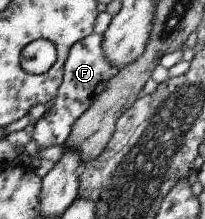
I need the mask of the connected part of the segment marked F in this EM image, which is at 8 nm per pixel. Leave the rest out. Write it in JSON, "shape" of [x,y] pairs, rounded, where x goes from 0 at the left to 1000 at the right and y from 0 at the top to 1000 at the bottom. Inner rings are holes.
{"shape":[[[473,151],[420,160],[395,187],[366,192],[337,228],[312,288],[307,361],[283,420],[254,452],[244,493],[166,562],[156,630],[205,680],[312,662],[346,607],[356,566],[400,530],[473,438],[512,406],[532,356],[556,347],[556,311],[502,256],[493,192],[502,164]]]}

